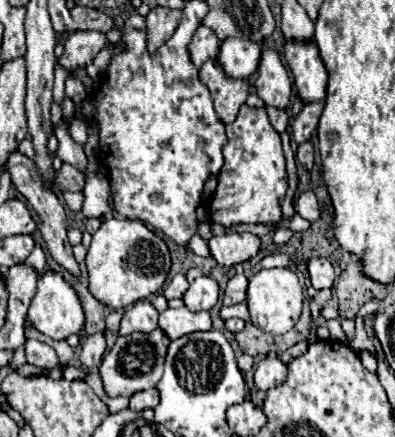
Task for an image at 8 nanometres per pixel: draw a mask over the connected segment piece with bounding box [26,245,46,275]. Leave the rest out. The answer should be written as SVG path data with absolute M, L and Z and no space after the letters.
M36 245L32 255L26 259L26 263L32 263L32 267L36 267L36 271L40 271L40 275L46 271L46 259L44 259L44 251L42 245Z

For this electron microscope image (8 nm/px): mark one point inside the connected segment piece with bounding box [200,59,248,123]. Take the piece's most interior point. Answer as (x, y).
(228, 94)

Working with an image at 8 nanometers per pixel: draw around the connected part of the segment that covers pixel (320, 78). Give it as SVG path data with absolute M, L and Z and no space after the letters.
M286 43L286 61L294 75L298 97L304 103L324 101L328 87L328 73L314 43Z

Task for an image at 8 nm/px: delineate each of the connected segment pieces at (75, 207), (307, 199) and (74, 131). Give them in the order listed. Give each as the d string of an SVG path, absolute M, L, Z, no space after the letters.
M66 191L66 193L62 193L64 195L64 201L66 201L66 205L72 209L74 212L82 211L82 193L70 193L70 191Z
M312 191L300 193L300 197L294 203L294 209L298 211L300 217L308 219L310 223L320 219L320 203L318 203L318 199L316 199L316 195Z
M73 118L69 124L69 133L76 142L87 142L87 124L85 121Z

